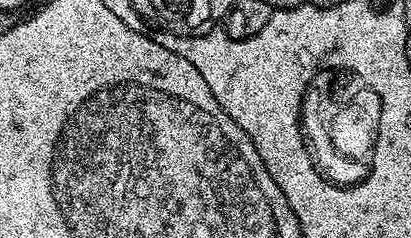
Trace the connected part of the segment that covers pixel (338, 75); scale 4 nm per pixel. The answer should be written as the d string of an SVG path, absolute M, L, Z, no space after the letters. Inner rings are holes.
M347 63L341 66L325 65L317 68L310 74L310 80L304 92L314 92L322 106L326 108L334 144L338 148L338 154L342 154L342 162L336 164L340 168L334 174L326 170L326 174L332 180L360 180L358 176L373 176L376 173L376 157L382 131L382 102L378 92L365 77L365 72L360 72L354 66Z

